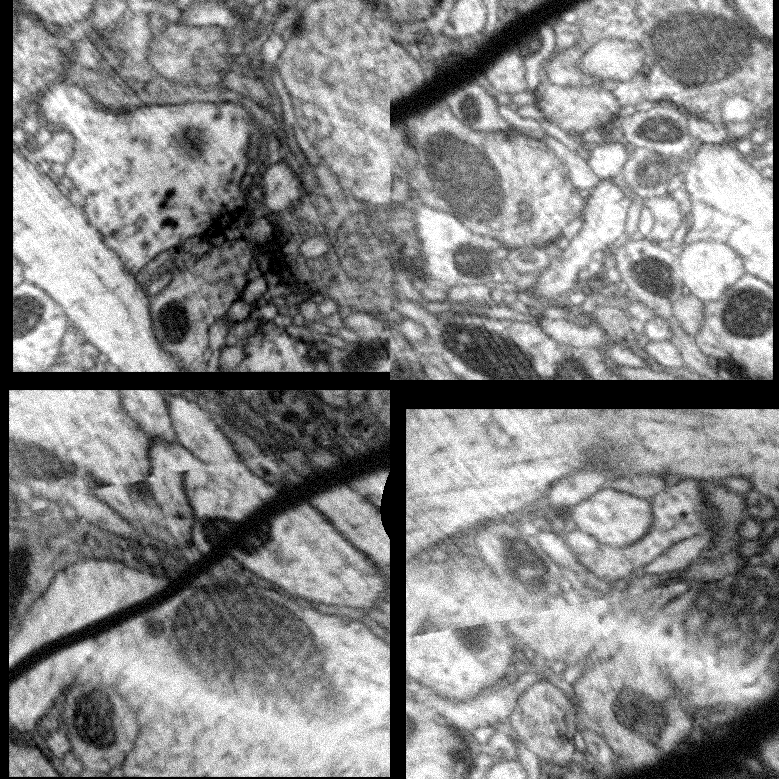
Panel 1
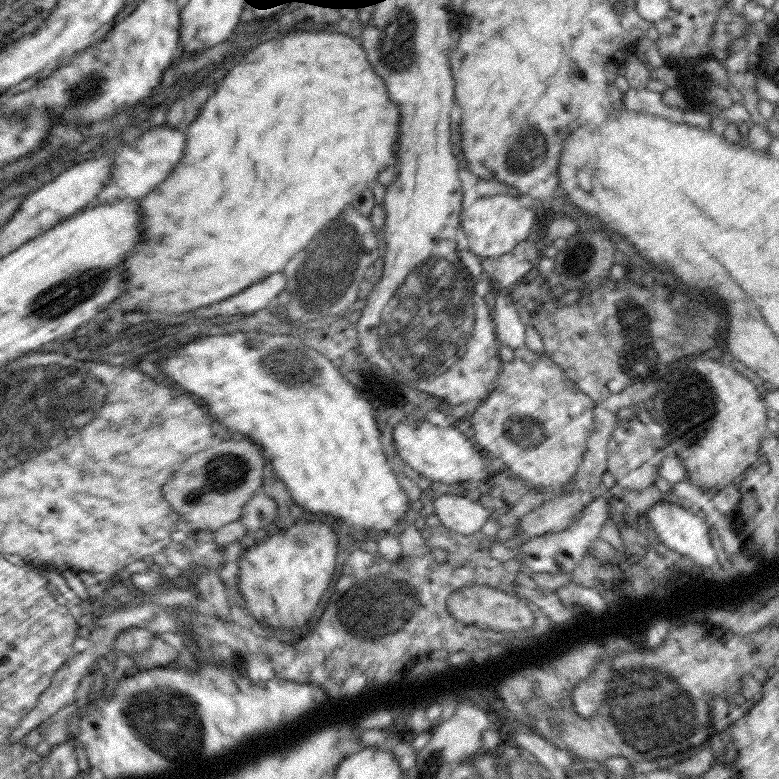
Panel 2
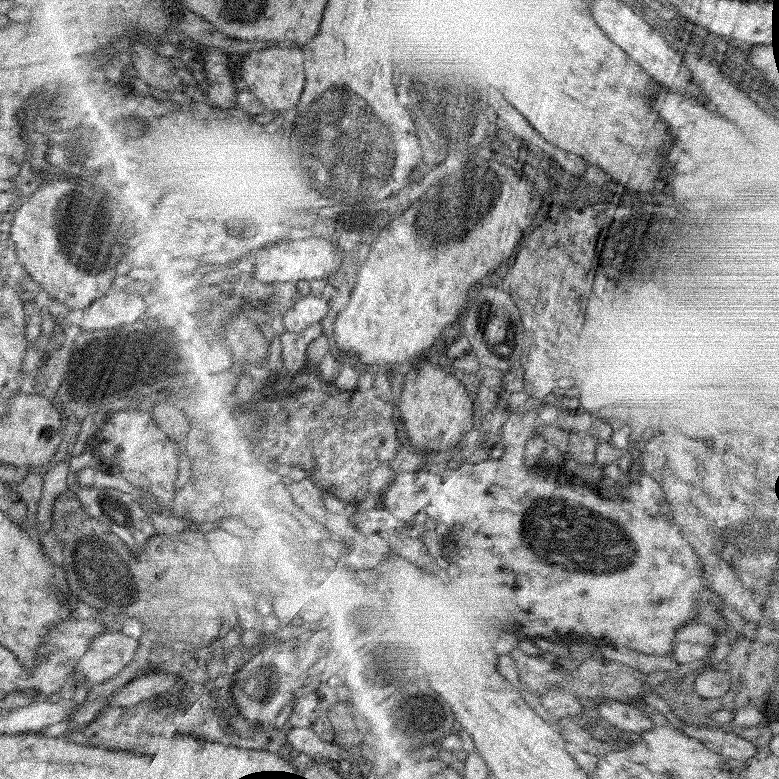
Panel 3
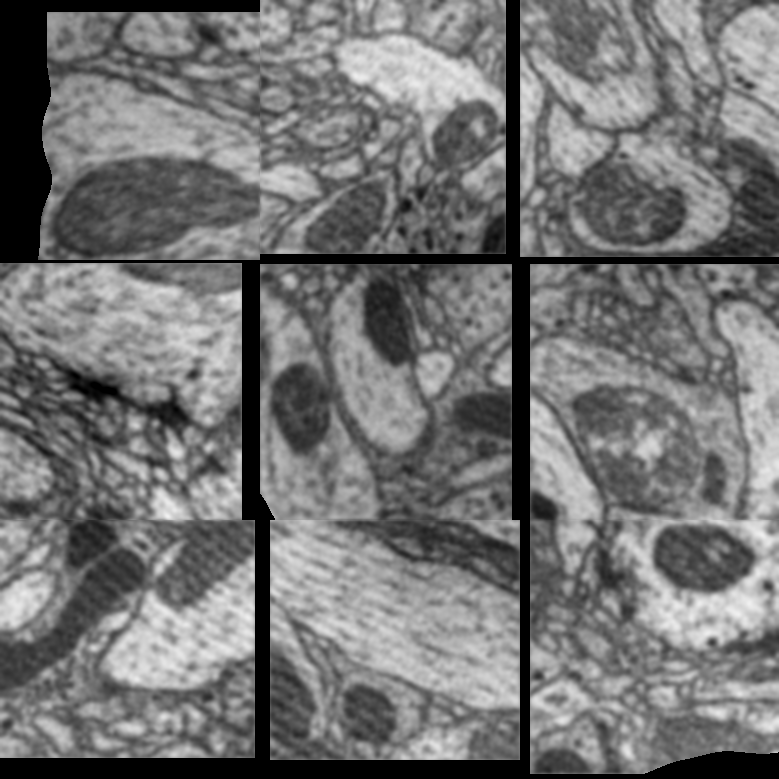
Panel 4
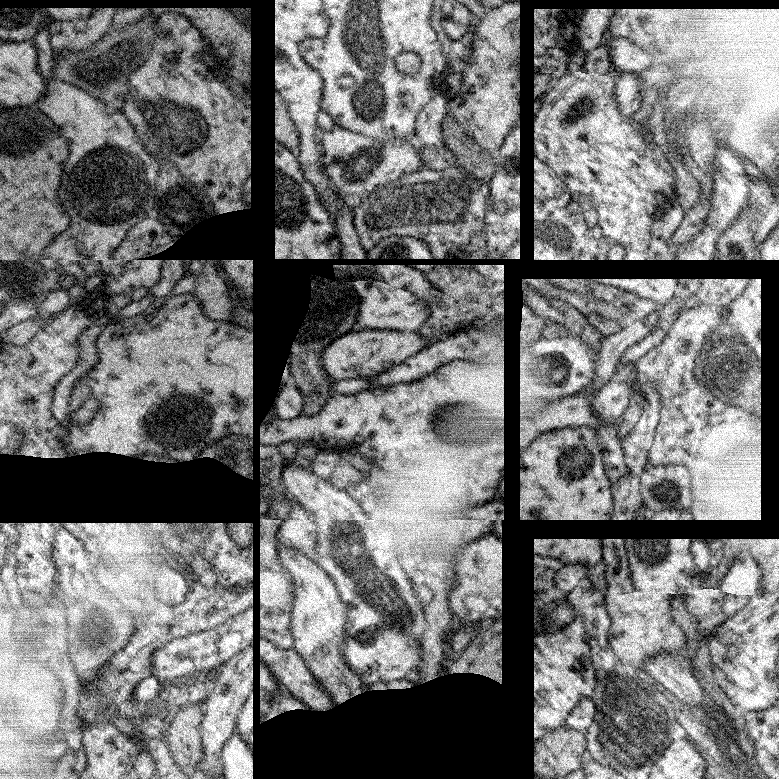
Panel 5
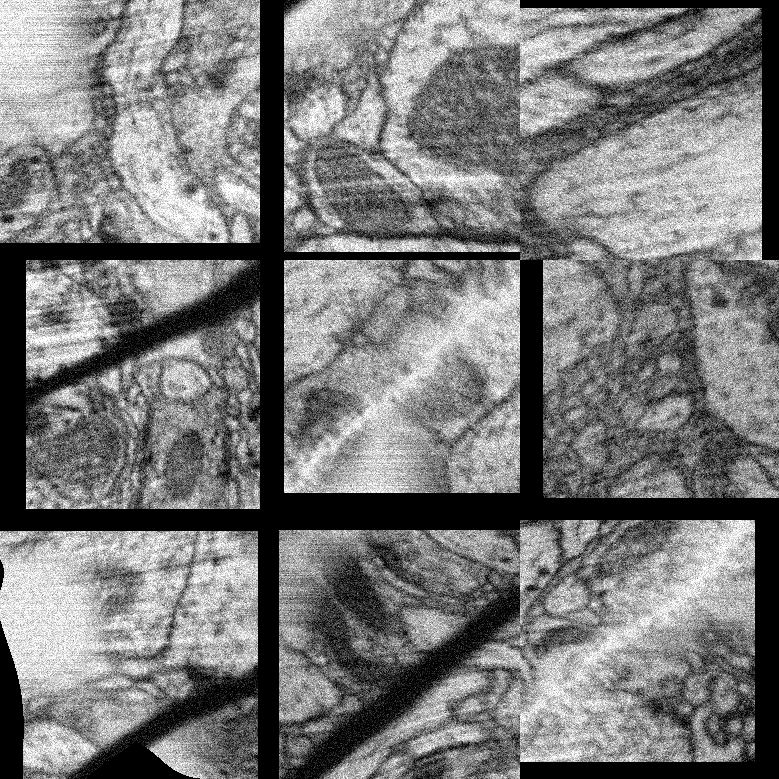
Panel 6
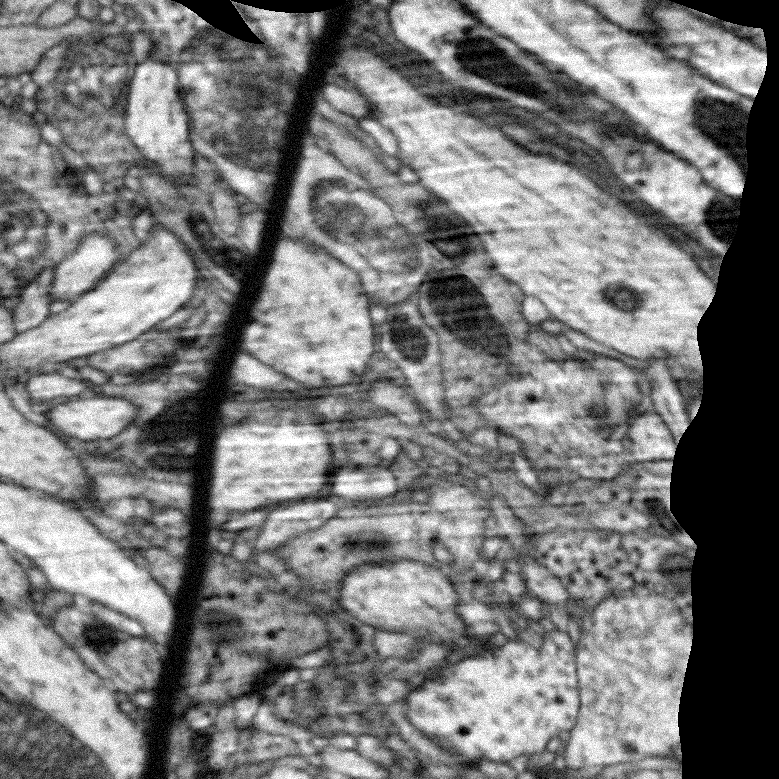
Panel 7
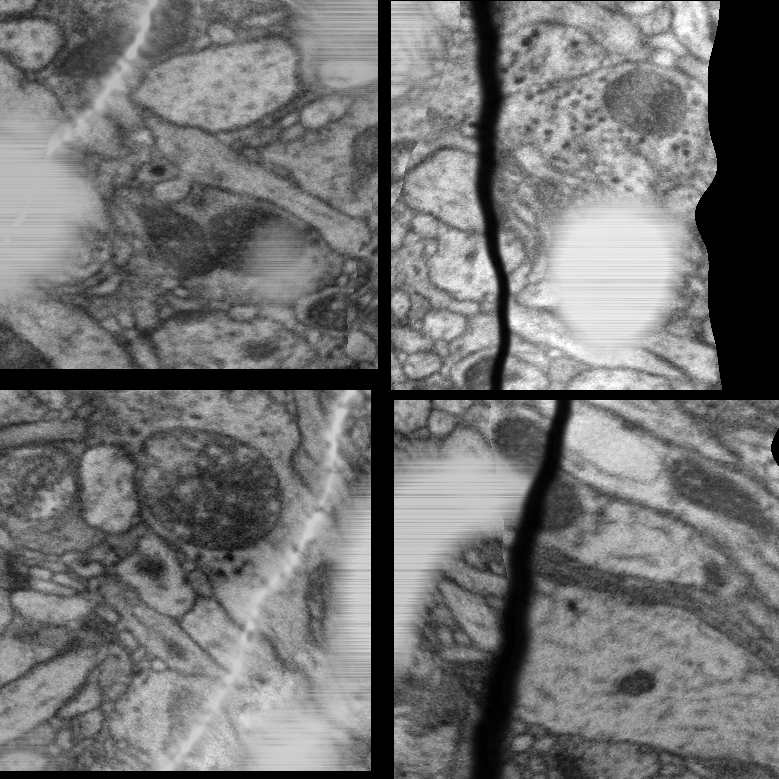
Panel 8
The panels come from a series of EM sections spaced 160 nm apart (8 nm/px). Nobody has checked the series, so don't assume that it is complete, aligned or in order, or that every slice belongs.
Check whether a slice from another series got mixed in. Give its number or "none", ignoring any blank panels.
5

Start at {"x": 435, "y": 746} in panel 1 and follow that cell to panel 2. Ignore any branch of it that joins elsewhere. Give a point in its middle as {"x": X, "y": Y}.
{"x": 778, "y": 463}

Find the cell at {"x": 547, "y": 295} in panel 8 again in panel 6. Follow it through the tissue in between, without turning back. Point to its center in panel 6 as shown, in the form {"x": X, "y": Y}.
{"x": 115, "y": 567}

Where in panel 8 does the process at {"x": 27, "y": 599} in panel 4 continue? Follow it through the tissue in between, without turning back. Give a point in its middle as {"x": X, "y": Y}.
{"x": 32, "y": 44}

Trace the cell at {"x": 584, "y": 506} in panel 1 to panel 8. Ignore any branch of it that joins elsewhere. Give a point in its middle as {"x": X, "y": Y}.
{"x": 208, "y": 624}

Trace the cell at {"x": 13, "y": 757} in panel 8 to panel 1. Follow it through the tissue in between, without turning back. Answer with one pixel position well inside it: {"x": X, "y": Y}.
{"x": 471, "y": 16}

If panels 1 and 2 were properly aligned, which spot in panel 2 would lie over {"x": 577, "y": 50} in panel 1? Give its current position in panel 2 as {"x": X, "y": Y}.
{"x": 526, "y": 599}

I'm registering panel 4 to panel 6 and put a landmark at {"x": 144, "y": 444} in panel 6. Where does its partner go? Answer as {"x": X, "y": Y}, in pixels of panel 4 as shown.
{"x": 615, "y": 752}

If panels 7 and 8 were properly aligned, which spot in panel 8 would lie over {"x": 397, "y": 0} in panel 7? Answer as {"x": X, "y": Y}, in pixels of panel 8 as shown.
{"x": 440, "y": 419}

